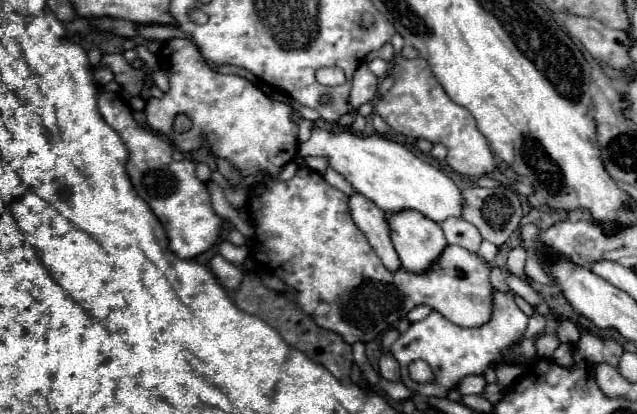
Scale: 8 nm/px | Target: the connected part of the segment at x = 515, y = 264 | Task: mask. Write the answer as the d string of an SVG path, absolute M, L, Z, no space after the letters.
M518 247L518 249L512 249L509 252L509 258L506 262L506 267L510 273L514 273L514 275L518 275L518 277L522 277L522 279L526 279L526 273L524 273L524 263L526 263L526 251L522 249L522 247Z

